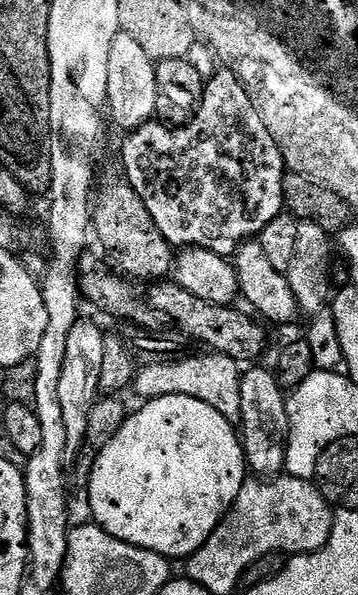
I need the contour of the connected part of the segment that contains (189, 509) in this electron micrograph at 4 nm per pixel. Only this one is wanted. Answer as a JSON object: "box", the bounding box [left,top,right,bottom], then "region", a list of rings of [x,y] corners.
{"box":[85,396,249,562],"region":[[[162,396],[156,400],[148,400],[139,407],[143,408],[137,409],[136,412],[134,409],[128,415],[121,430],[117,430],[113,434],[113,438],[107,443],[105,450],[101,450],[101,454],[95,459],[91,480],[86,486],[85,495],[87,495],[88,502],[91,503],[91,512],[95,515],[92,516],[94,523],[107,531],[110,536],[129,546],[137,546],[141,550],[161,554],[172,562],[178,562],[179,559],[182,561],[184,558],[192,556],[207,541],[209,534],[213,534],[213,530],[223,520],[224,514],[231,509],[231,504],[237,498],[243,481],[248,479],[249,469],[247,460],[243,456],[243,441],[236,425],[228,417],[217,414],[217,410],[213,410],[213,406],[205,406],[205,402],[197,402],[197,398]]]}

